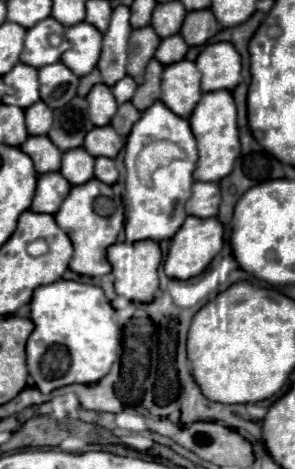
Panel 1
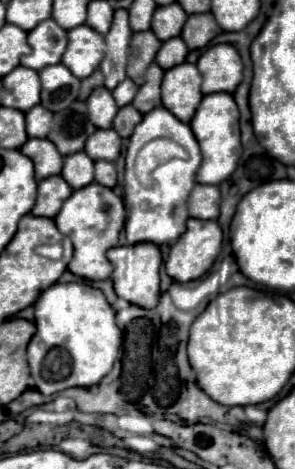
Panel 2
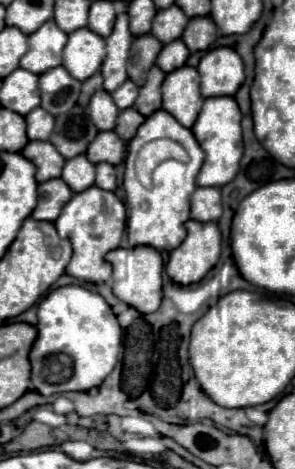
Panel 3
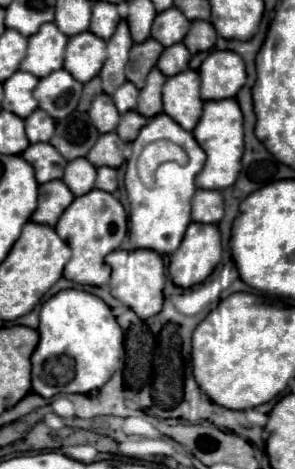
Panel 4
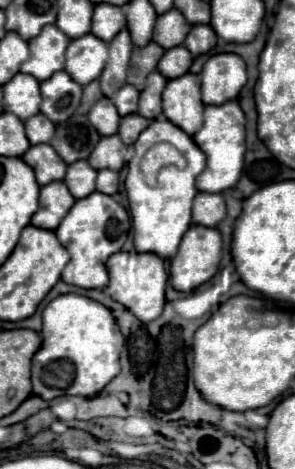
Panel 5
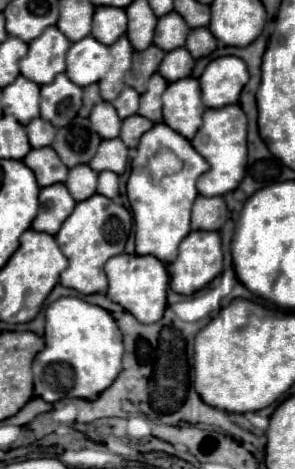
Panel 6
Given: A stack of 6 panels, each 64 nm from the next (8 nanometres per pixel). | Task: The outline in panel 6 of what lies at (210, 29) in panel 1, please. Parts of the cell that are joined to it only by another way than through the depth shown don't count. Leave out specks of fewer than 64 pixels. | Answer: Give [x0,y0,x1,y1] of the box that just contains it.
[186,28,216,60]

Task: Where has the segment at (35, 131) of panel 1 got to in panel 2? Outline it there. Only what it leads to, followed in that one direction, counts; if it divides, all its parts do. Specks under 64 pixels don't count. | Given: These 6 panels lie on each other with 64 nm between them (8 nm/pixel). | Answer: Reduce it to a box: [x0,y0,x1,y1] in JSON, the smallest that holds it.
[26,106,52,138]

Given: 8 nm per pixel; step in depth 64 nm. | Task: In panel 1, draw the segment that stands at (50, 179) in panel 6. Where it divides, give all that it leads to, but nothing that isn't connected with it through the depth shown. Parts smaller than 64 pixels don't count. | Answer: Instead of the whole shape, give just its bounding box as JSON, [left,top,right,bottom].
[20,136,62,174]

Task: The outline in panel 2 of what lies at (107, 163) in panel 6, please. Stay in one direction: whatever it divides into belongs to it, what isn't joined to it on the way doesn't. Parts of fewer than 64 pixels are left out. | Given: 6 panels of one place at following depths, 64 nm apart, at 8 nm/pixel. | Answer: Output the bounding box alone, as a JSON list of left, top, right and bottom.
[84,130,122,162]

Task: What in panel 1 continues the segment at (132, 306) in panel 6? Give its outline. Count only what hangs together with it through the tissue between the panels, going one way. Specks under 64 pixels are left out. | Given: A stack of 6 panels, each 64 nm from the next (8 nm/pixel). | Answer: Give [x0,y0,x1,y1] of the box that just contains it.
[108,240,162,304]

